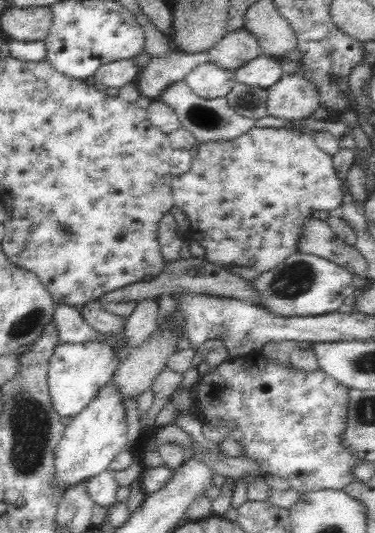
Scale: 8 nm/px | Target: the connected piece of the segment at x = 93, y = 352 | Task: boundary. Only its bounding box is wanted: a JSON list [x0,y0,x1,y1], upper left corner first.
[47,343,119,417]

